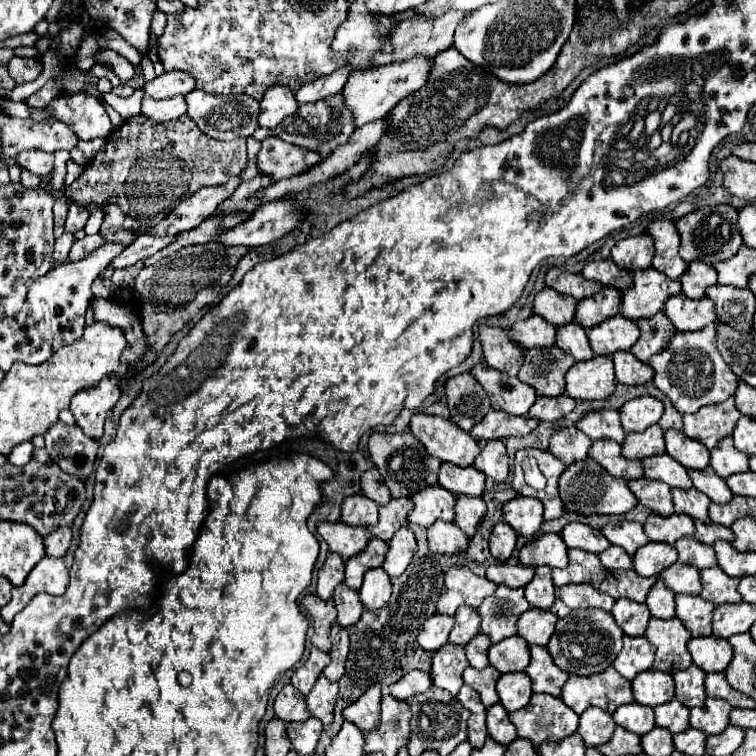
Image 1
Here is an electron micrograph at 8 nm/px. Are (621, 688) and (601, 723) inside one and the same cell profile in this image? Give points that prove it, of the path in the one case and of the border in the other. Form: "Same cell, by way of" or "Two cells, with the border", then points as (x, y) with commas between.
Two cells, with the border (579, 716), (591, 706), (599, 707), (606, 711), (606, 713), (612, 714)

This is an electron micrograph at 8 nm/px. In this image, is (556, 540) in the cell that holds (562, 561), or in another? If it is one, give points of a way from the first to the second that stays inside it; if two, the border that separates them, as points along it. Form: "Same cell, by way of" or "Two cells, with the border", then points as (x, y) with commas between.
Same cell, by way of (558, 551)

